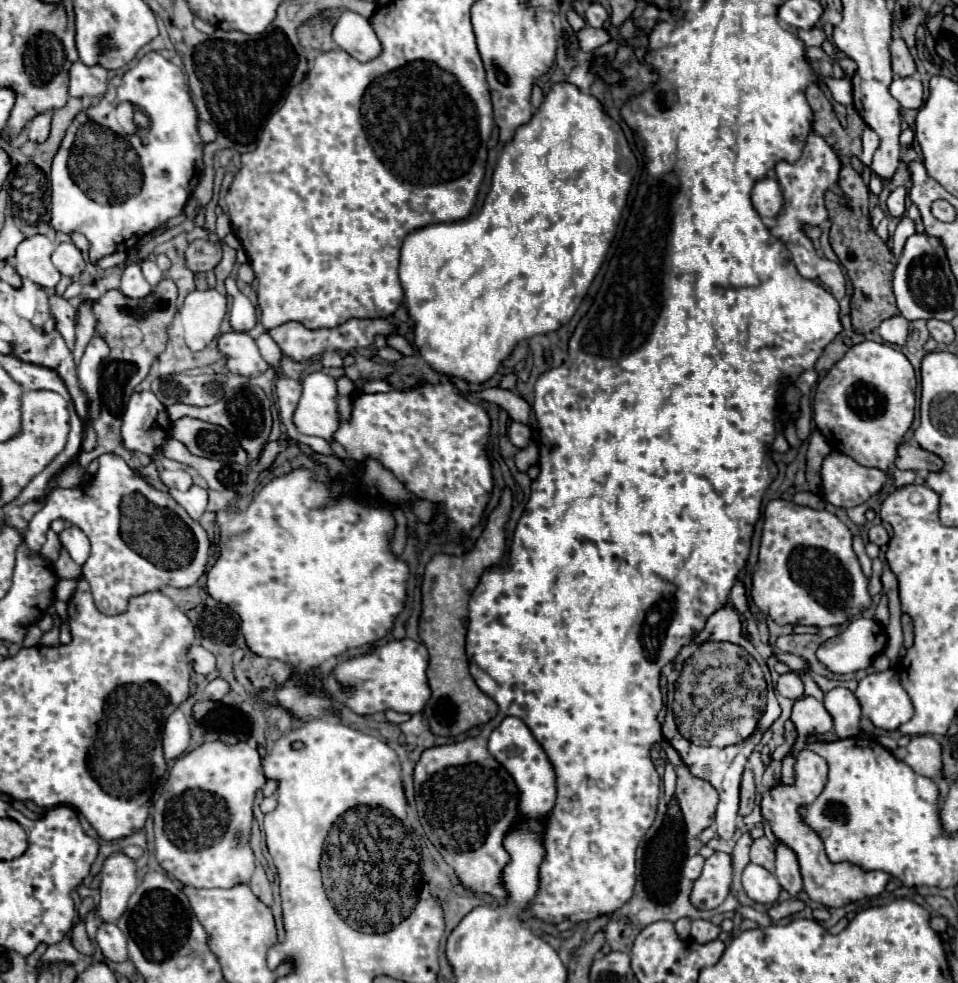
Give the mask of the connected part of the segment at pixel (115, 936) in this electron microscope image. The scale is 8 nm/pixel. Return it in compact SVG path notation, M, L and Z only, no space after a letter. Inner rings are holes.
M100 924L98 934L96 934L96 942L98 942L106 960L110 960L110 962L128 960L126 938L116 924Z

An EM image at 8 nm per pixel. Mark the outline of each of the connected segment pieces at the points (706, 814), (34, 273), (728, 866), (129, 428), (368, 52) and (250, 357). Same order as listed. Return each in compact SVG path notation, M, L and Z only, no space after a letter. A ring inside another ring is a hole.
M684 764L676 768L676 776L676 798L684 814L684 824L688 834L696 838L704 828L708 828L714 822L718 792L710 782L694 778Z
M32 236L20 242L16 250L16 270L22 278L36 282L42 288L54 288L60 282L60 272L54 268L50 256L56 244L46 236Z
M714 852L702 868L700 878L694 882L690 902L698 910L718 908L730 892L732 884L732 858L724 852Z
M134 392L124 414L122 438L124 446L132 452L142 452L154 456L160 452L160 446L166 440L170 430L170 420L166 408L158 398L148 392Z
M344 10L340 14L332 36L334 42L358 62L370 62L382 52L382 44L370 22L352 10Z
M244 332L222 334L218 338L218 348L228 358L228 368L234 374L258 376L268 368L268 364L258 352L256 342Z

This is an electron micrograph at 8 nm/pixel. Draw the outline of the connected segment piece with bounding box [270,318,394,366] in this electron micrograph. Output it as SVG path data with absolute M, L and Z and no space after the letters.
M352 318L334 330L308 330L298 322L288 322L288 324L282 324L278 328L272 328L270 336L280 346L280 350L294 360L310 360L314 354L322 352L324 366L342 366L342 358L336 350L350 352L356 348L366 348L366 346L372 346L376 334L388 336L392 332L394 332L394 326L388 324L386 320L356 320L356 318Z

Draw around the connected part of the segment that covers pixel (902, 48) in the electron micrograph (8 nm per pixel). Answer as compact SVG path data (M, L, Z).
M894 36L890 44L890 52L892 52L892 72L896 76L912 76L916 72L914 58L900 36Z

